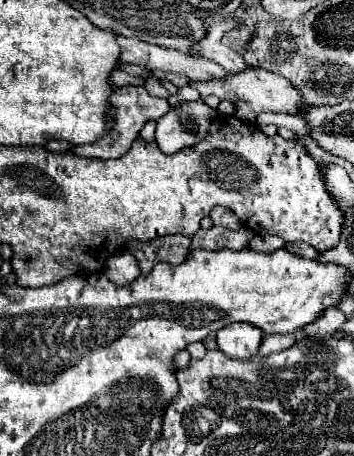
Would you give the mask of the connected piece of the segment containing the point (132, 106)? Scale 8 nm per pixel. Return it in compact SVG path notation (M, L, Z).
M125 85L125 87L119 87L119 89L113 91L109 103L113 105L113 109L109 111L111 113L109 121L113 123L111 129L93 143L77 145L71 153L79 155L79 157L93 157L93 159L117 159L117 157L123 157L139 136L139 129L145 125L145 121L147 119L159 119L171 107L166 99L157 99L150 96L143 86L132 85Z

